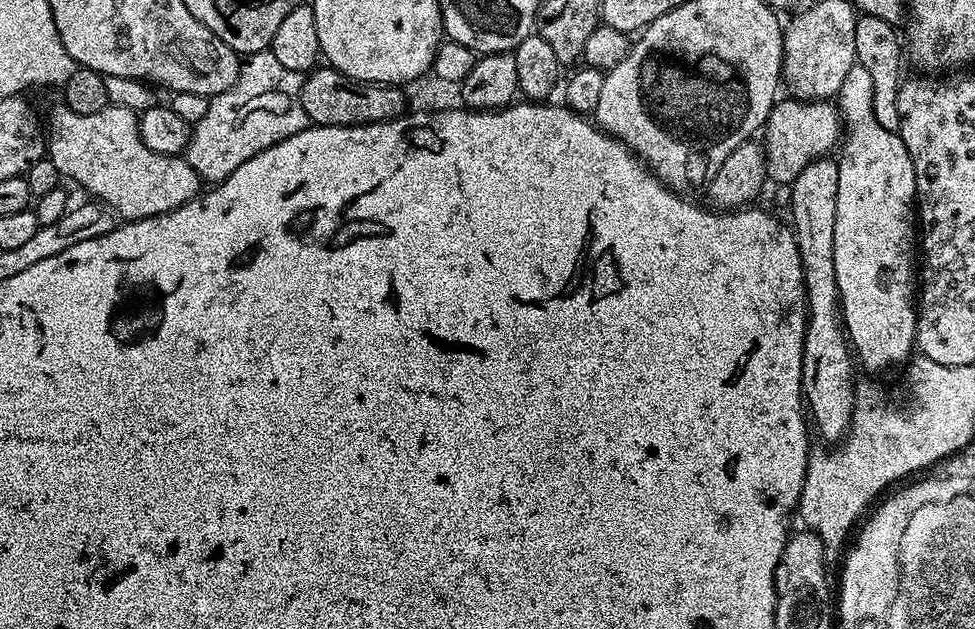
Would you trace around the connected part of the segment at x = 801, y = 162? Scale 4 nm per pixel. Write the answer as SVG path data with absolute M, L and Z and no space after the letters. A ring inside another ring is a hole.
M781 99L762 128L764 162L768 165L767 179L790 186L816 160L823 160L837 151L842 140L842 121L835 103L827 100Z

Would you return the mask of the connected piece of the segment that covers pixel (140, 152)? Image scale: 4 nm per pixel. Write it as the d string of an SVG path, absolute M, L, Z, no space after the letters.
M57 102L48 120L46 116L46 156L58 166L61 177L68 179L69 176L74 183L81 184L92 195L89 197L107 206L117 217L124 216L120 218L125 221L166 214L193 200L202 188L200 175L188 165L187 159L150 150L140 137L139 115L117 104L109 104L98 110L98 114L74 114L67 104Z

